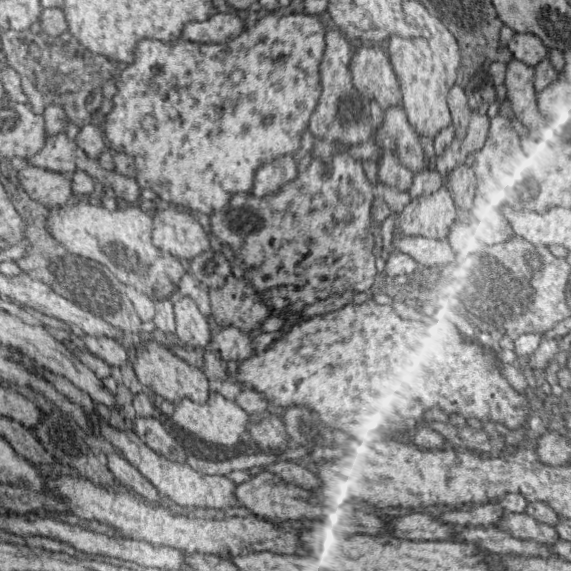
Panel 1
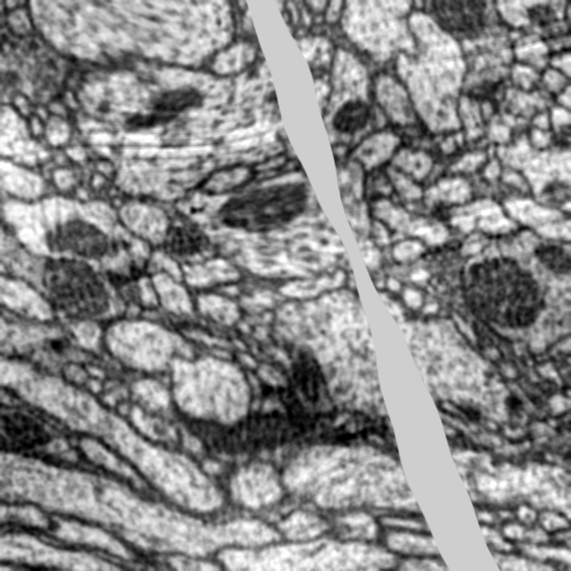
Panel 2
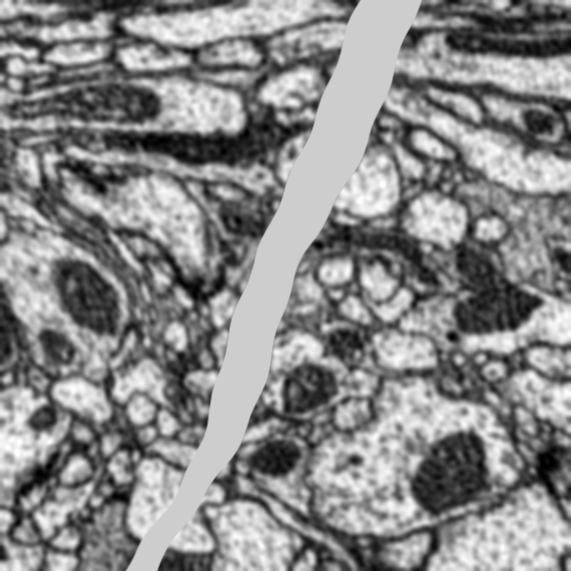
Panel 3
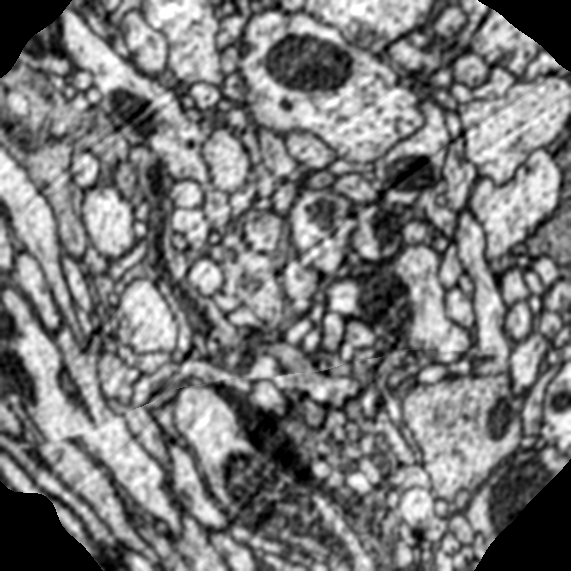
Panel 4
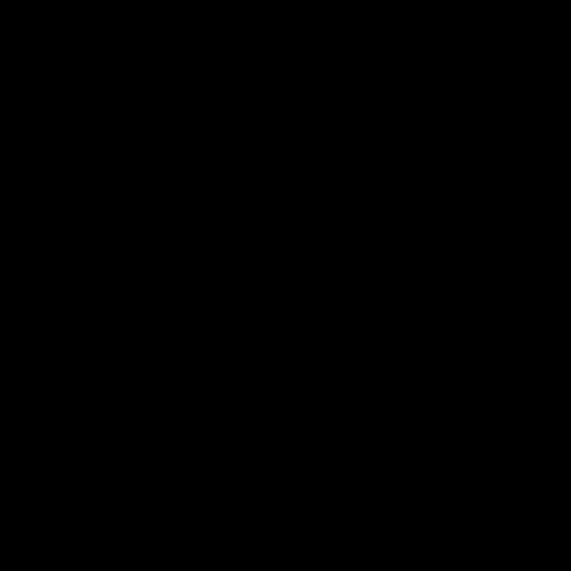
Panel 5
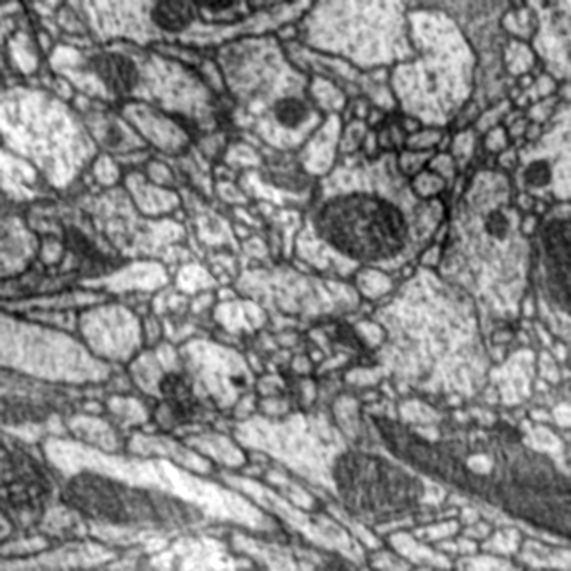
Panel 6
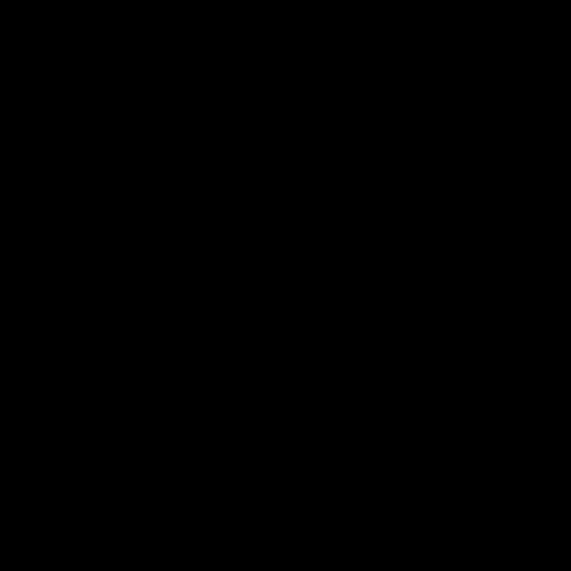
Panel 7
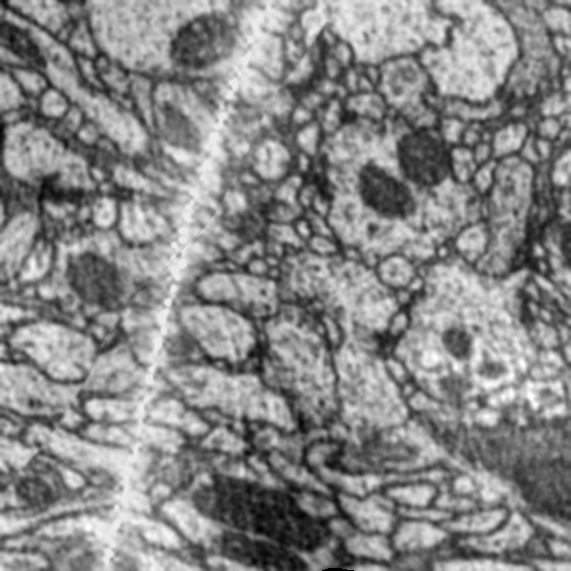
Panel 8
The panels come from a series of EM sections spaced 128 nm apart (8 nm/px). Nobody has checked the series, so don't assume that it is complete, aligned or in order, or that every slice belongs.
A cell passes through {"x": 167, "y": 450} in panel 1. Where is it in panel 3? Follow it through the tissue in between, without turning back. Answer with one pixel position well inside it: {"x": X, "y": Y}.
{"x": 428, "y": 142}

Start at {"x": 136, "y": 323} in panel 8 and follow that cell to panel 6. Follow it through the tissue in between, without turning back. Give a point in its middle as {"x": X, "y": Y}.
{"x": 175, "y": 328}

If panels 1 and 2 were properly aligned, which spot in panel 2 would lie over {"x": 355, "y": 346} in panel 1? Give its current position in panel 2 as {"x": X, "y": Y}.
{"x": 355, "y": 332}

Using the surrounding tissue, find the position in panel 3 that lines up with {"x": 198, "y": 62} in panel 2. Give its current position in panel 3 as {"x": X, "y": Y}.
{"x": 460, "y": 531}

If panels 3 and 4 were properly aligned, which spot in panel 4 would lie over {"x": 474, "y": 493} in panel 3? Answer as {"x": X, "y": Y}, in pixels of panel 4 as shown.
{"x": 316, "y": 39}

